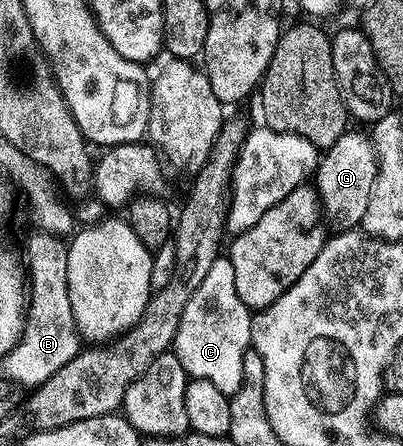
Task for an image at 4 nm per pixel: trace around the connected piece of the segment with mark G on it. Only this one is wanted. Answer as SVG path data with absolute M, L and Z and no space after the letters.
M347 129L336 141L336 145L325 148L324 154L317 160L316 186L322 198L324 215L338 229L354 229L359 226L368 210L368 197L378 172L378 153L374 140L362 131Z

